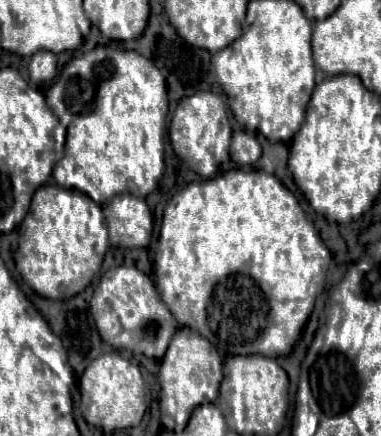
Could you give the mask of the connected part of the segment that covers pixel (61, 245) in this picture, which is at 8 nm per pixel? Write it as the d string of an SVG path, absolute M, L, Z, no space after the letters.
M46 184L36 190L30 212L20 224L16 268L24 282L40 296L72 298L92 282L108 248L108 228L102 207L82 192Z

